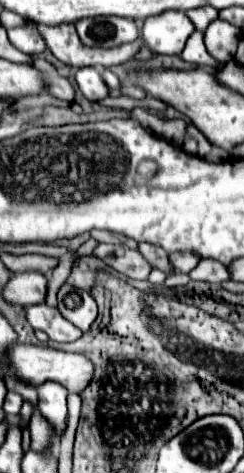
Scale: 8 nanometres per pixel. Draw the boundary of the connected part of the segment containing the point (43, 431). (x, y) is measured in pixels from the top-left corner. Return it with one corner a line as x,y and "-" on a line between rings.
36,409
30,417
30,435
32,435
32,449
40,451
40,449
46,449
50,445
52,427

